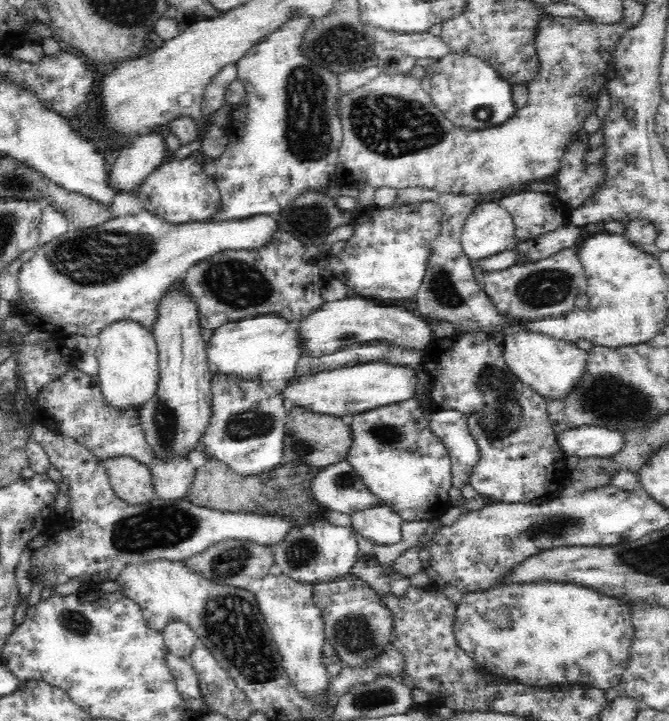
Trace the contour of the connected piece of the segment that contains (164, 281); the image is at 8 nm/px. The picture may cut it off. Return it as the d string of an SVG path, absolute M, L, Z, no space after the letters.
M144 210L137 215L106 220L90 228L69 228L62 236L57 236L39 244L33 255L20 265L18 270L18 298L11 306L12 314L19 316L24 323L47 333L96 336L108 322L131 318L152 329L156 318L156 304L178 276L222 251L259 251L269 247L280 232L278 220L272 214L252 214L244 218L230 220L196 220L180 224L170 224Z

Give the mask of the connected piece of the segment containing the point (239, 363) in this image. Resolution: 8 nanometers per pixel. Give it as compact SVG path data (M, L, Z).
M260 312L220 326L207 342L211 371L234 374L242 379L272 382L278 378L295 379L298 362L309 356L302 336L302 323L279 312Z

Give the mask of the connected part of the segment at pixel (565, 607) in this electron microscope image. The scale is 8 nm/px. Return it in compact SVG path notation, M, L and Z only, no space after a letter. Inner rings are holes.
M532 580L516 582L502 585L492 590L482 592L470 592L464 594L462 600L458 603L456 611L456 620L454 623L454 632L458 644L470 656L476 658L480 667L488 669L490 673L496 675L508 675L510 678L517 678L520 682L536 686L549 686L552 684L570 684L578 683L583 686L601 688L607 691L615 687L620 682L620 674L624 673L628 663L629 650L635 637L635 626L631 615L631 606L624 603L621 599L597 592L595 589L588 588L582 584L576 584L572 581L564 580Z

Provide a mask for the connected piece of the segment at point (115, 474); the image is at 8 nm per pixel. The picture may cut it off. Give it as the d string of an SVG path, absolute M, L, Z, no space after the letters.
M124 455L99 461L110 477L116 496L136 504L154 498L156 492L149 464Z

